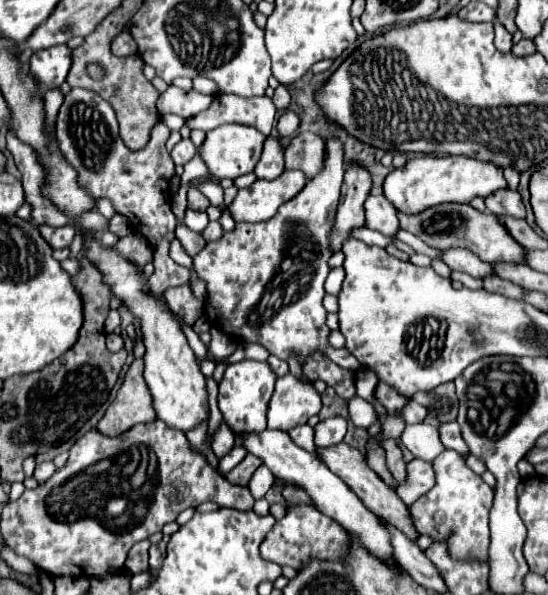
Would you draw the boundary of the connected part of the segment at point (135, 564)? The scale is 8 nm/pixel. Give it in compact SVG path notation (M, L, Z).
M143 540L143 542L135 544L129 550L129 556L127 556L127 562L125 562L125 570L129 574L137 574L137 572L149 570L149 566L147 566L147 550L149 550L149 546L151 546L151 542Z

